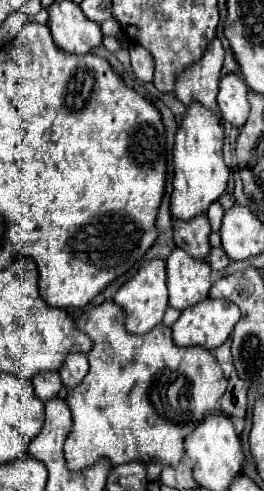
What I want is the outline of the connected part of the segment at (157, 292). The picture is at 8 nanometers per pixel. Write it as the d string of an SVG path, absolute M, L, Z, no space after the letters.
M151 259L147 261L121 289L115 293L113 303L119 305L125 313L125 329L133 335L143 335L161 323L167 309L167 283L165 283L165 261Z

